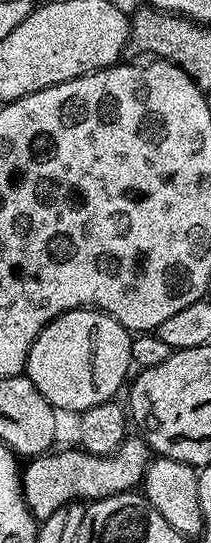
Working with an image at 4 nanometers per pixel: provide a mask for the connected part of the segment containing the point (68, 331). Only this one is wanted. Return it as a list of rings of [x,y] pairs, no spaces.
[[[76,308],[55,318],[35,338],[25,363],[24,375],[47,398],[54,410],[80,414],[114,399],[130,379],[131,342],[128,328],[95,308]]]

